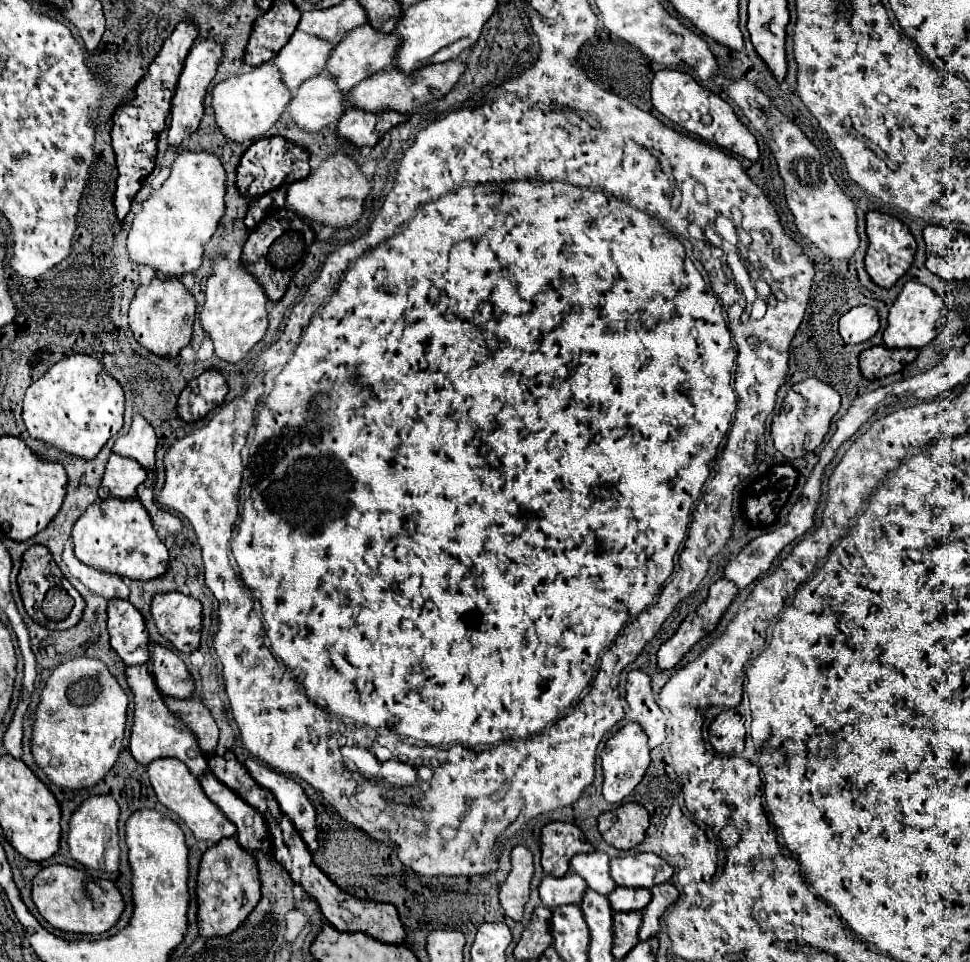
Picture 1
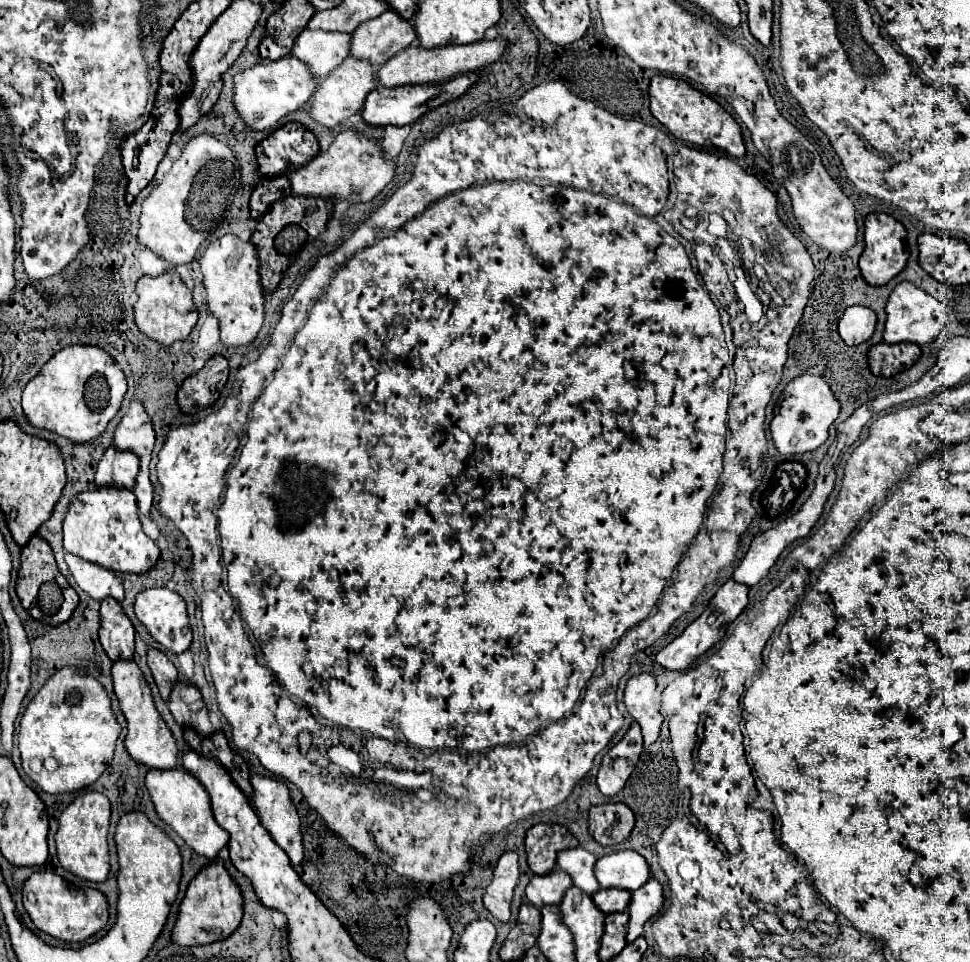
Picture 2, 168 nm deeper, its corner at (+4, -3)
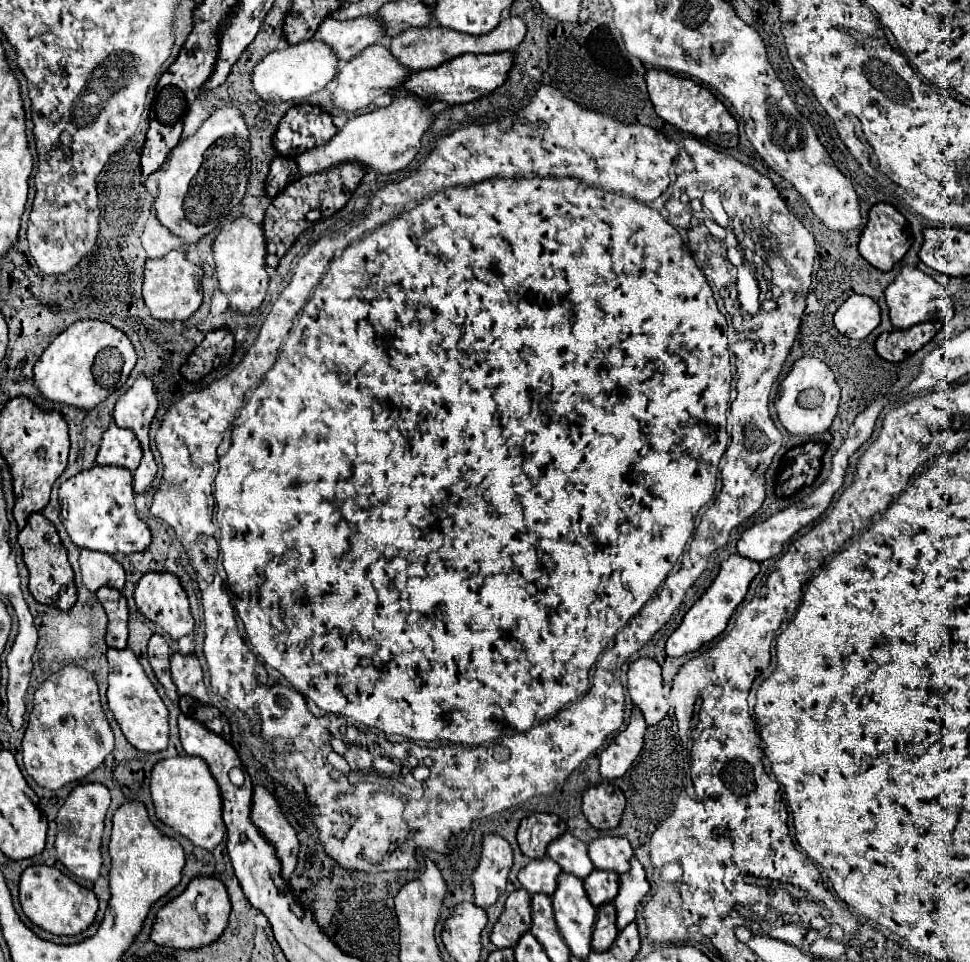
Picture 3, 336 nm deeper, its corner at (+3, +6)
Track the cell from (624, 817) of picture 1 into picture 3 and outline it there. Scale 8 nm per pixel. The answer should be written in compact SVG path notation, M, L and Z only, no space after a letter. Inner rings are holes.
M601 783L583 793L583 813L595 829L613 829L621 823L625 809L623 791L611 783Z

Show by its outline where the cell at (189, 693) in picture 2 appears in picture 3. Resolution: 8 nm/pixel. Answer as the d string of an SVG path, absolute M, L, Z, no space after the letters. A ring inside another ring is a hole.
M171 655L171 677L179 695L189 695L203 705L209 705L207 689L203 683L203 669L195 655Z

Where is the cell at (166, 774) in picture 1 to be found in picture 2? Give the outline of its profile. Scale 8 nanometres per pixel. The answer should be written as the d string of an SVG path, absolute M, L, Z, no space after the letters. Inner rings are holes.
M172 768L172 770L150 770L146 776L146 788L148 794L156 806L156 814L160 820L164 820L172 830L198 854L214 860L218 852L228 844L228 832L218 826L218 822L212 816L210 808L210 796L206 788L184 768Z

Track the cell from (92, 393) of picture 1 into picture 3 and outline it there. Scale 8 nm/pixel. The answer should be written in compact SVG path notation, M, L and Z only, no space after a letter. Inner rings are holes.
M87 319L67 327L43 351L33 367L33 381L47 401L91 411L127 381L135 361L137 355L123 331L111 327L109 323Z

